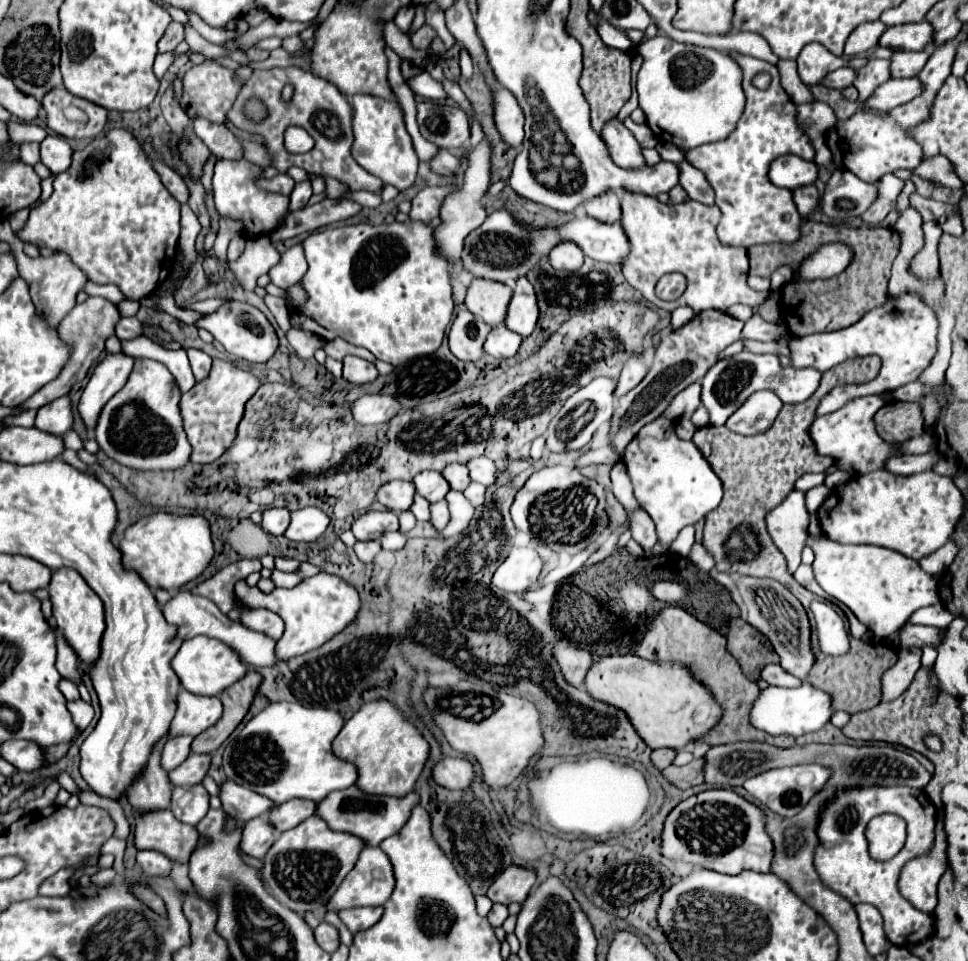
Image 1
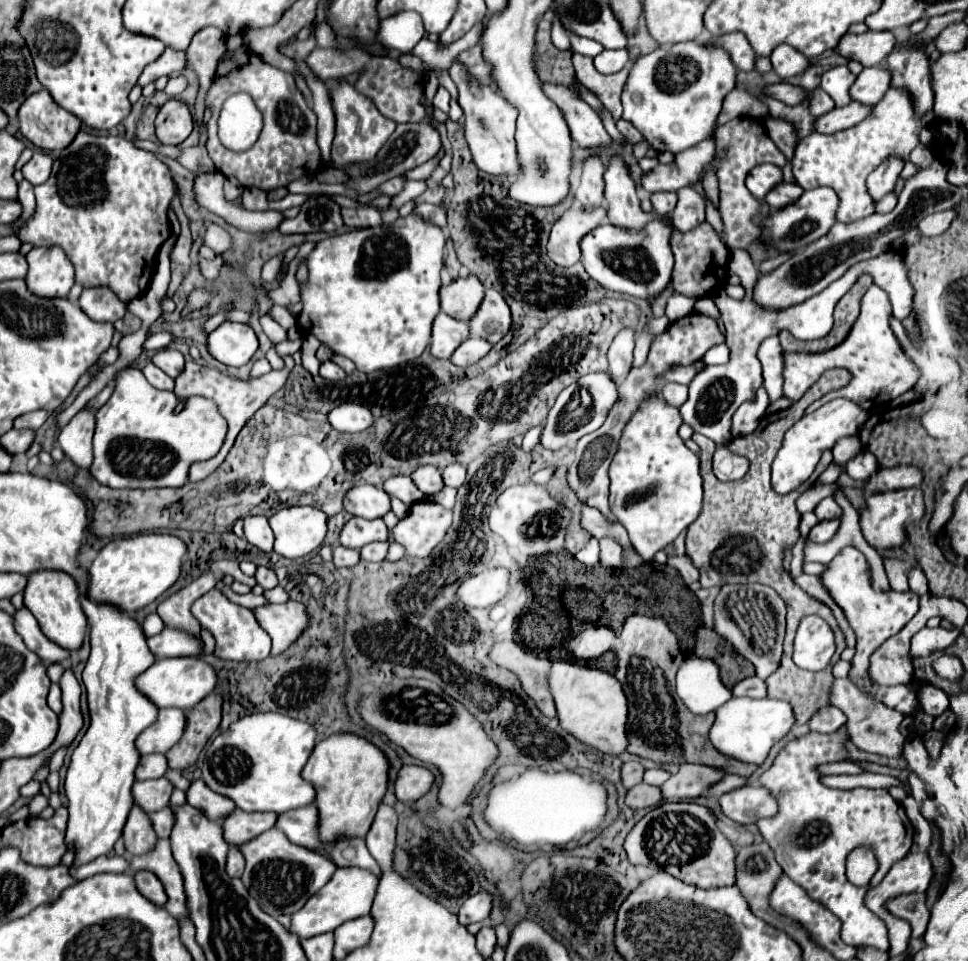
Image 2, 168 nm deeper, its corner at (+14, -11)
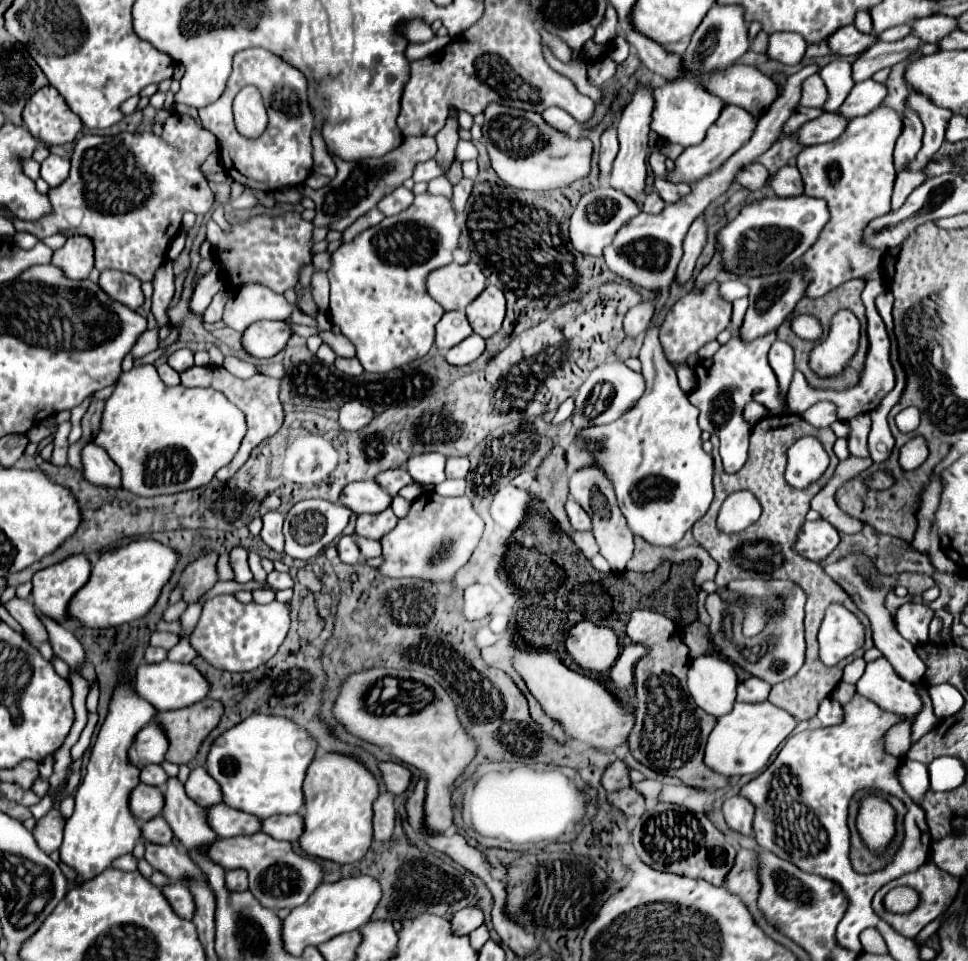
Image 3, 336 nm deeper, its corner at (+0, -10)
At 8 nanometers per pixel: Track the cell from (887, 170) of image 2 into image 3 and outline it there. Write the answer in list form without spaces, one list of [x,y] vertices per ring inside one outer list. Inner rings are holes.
[[[906,110],[904,112],[904,130],[902,130],[900,138],[896,140],[896,148],[894,148],[896,172],[908,170],[908,166],[916,158],[920,146],[922,146],[922,122],[912,110]]]

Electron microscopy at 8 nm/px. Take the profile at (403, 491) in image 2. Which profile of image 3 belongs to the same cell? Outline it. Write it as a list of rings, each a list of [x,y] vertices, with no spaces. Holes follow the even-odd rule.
[[[396,468],[396,470],[386,470],[386,472],[378,474],[376,482],[378,482],[384,490],[388,490],[388,494],[396,496],[402,486],[408,486],[408,482],[414,482],[414,480],[412,480],[412,476],[408,474],[408,470]]]

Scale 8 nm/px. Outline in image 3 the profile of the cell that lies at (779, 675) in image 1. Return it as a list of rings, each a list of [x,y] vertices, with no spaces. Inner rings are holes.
[[[748,678],[746,682],[738,684],[738,702],[764,702],[770,694],[772,686],[760,678]]]

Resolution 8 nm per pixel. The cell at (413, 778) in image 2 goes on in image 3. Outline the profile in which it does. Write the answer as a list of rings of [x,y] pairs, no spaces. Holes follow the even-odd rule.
[[[382,762],[380,770],[384,774],[384,782],[386,782],[390,792],[400,796],[400,794],[406,794],[410,790],[414,776],[408,768],[404,768],[402,764],[396,764],[396,762]]]

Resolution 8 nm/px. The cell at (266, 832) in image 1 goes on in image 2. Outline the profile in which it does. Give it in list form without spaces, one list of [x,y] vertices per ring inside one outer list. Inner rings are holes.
[[[232,847],[228,851],[228,861],[226,861],[226,873],[230,877],[242,877],[244,871],[244,863],[242,863],[242,855],[238,855],[238,847]]]

